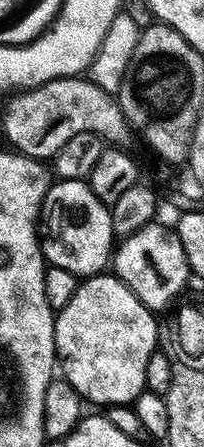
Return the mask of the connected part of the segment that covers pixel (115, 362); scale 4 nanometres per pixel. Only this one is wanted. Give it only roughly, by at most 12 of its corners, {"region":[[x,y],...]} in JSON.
{"region":[[118,276],[86,277],[55,318],[84,401],[147,387],[156,313]]}

